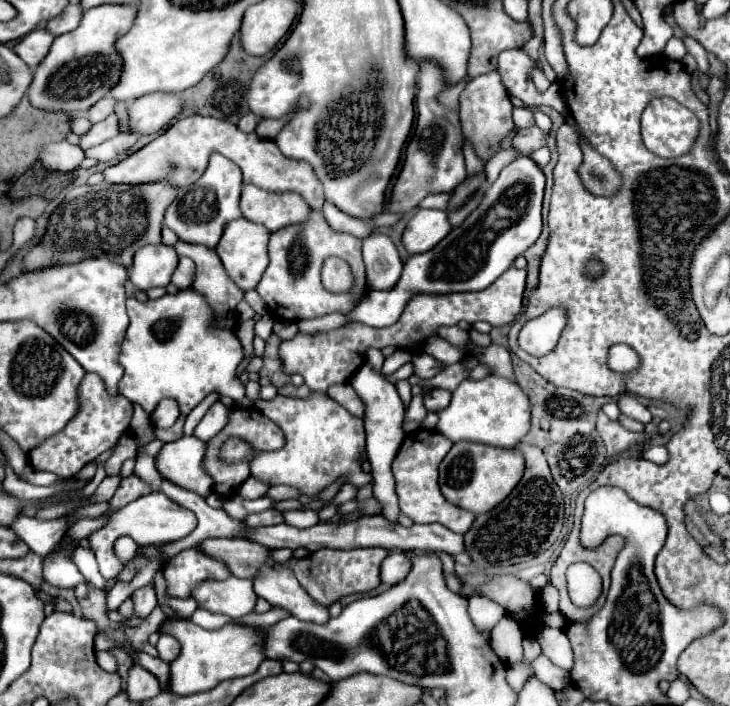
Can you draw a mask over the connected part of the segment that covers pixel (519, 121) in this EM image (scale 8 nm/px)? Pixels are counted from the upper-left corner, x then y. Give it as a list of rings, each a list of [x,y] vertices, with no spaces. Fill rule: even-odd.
[[[526,107],[514,109],[514,125],[516,125],[518,129],[522,129],[522,127],[532,127],[532,125],[534,125],[534,113],[532,113],[530,109],[526,109]]]

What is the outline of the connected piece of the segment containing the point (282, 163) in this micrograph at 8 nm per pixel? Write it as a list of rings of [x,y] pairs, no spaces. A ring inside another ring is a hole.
[[[190,115],[174,121],[160,137],[156,137],[124,161],[102,169],[102,175],[108,183],[142,185],[148,181],[172,181],[172,185],[180,189],[196,183],[202,177],[208,165],[208,155],[212,151],[220,151],[224,157],[232,159],[242,169],[244,183],[256,185],[268,193],[298,193],[300,197],[304,197],[312,211],[322,211],[324,195],[320,189],[320,181],[316,179],[308,163],[284,157],[276,143],[270,139],[260,139],[256,133],[242,133],[230,121],[202,115]]]

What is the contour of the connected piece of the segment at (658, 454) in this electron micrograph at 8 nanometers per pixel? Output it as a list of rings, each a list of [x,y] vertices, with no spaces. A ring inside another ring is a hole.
[[[652,445],[650,449],[646,449],[642,453],[642,457],[650,459],[654,463],[662,463],[664,465],[664,463],[668,463],[668,449],[664,445]]]

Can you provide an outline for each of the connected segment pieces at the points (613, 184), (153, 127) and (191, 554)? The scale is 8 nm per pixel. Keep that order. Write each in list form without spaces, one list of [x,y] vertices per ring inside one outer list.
[[[588,145],[584,147],[584,161],[580,169],[580,177],[594,195],[612,195],[620,187],[620,175],[611,166],[608,159],[602,157]]]
[[[150,93],[128,105],[130,133],[150,135],[178,119],[182,99],[176,93]]]
[[[184,549],[172,557],[164,567],[164,579],[168,583],[168,593],[174,597],[190,595],[190,589],[206,579],[228,579],[228,569],[220,565],[214,557],[200,553],[200,549]]]

